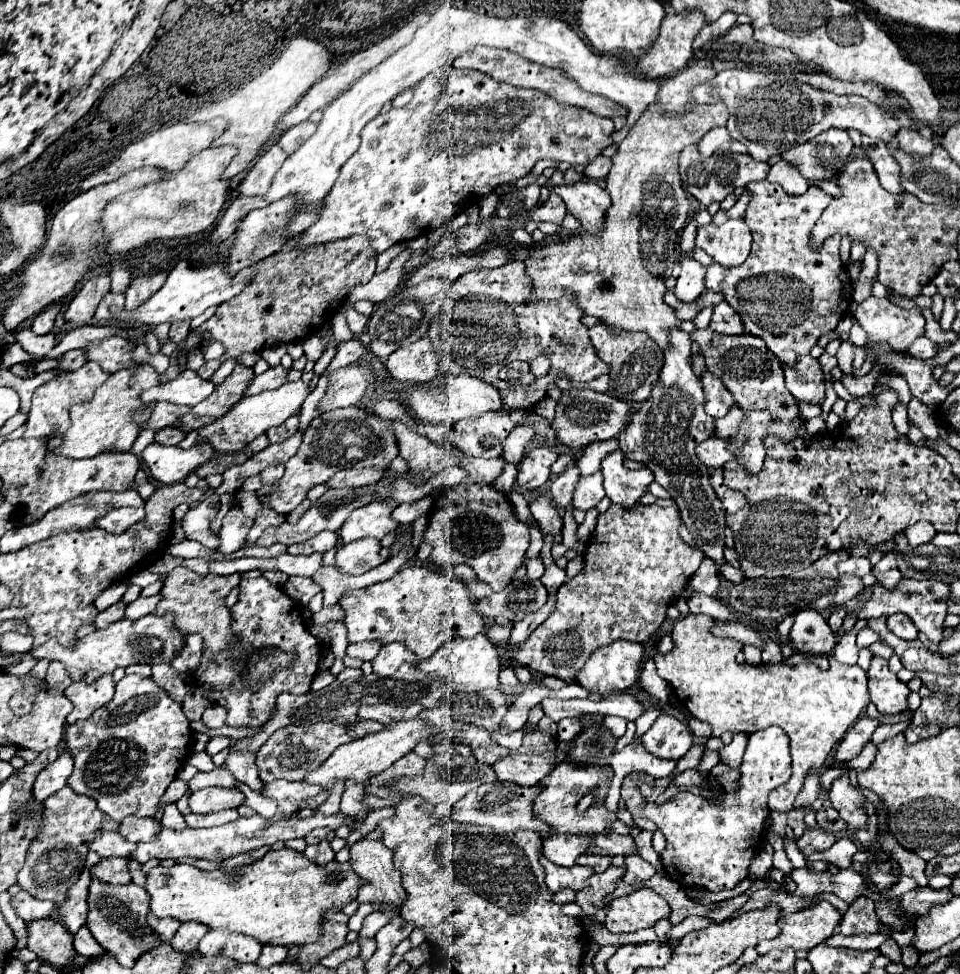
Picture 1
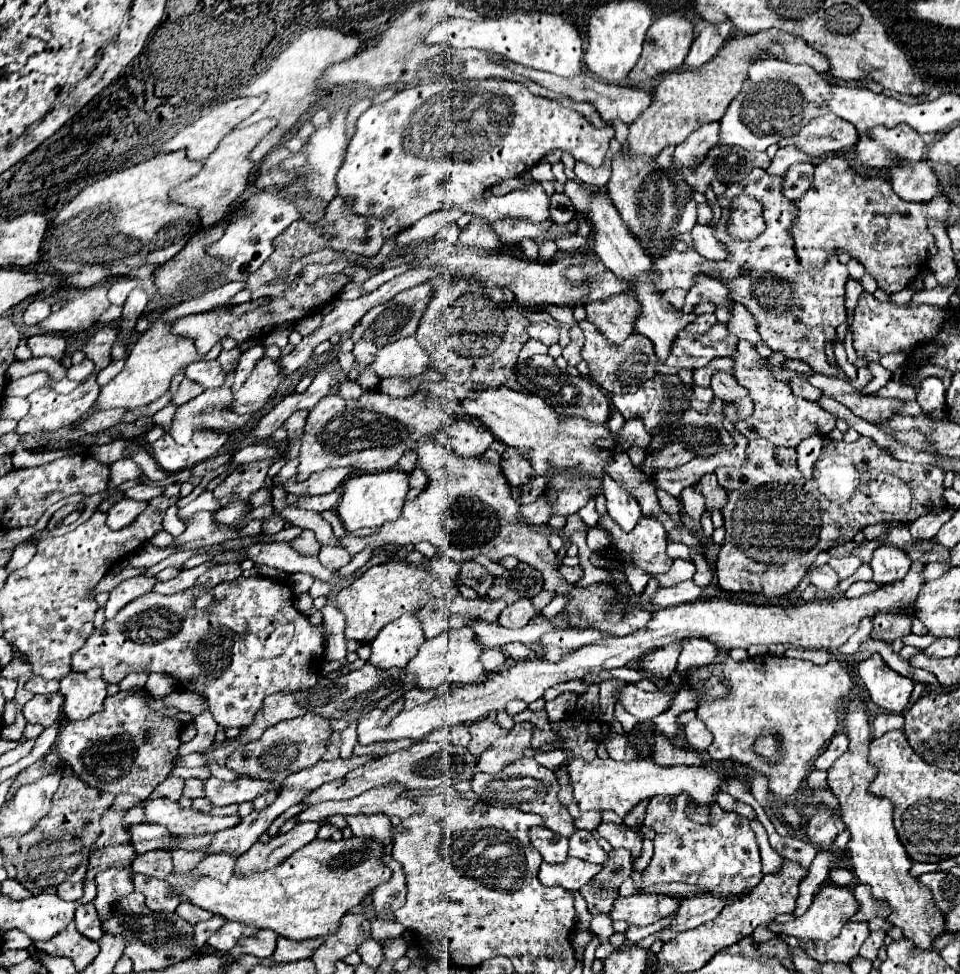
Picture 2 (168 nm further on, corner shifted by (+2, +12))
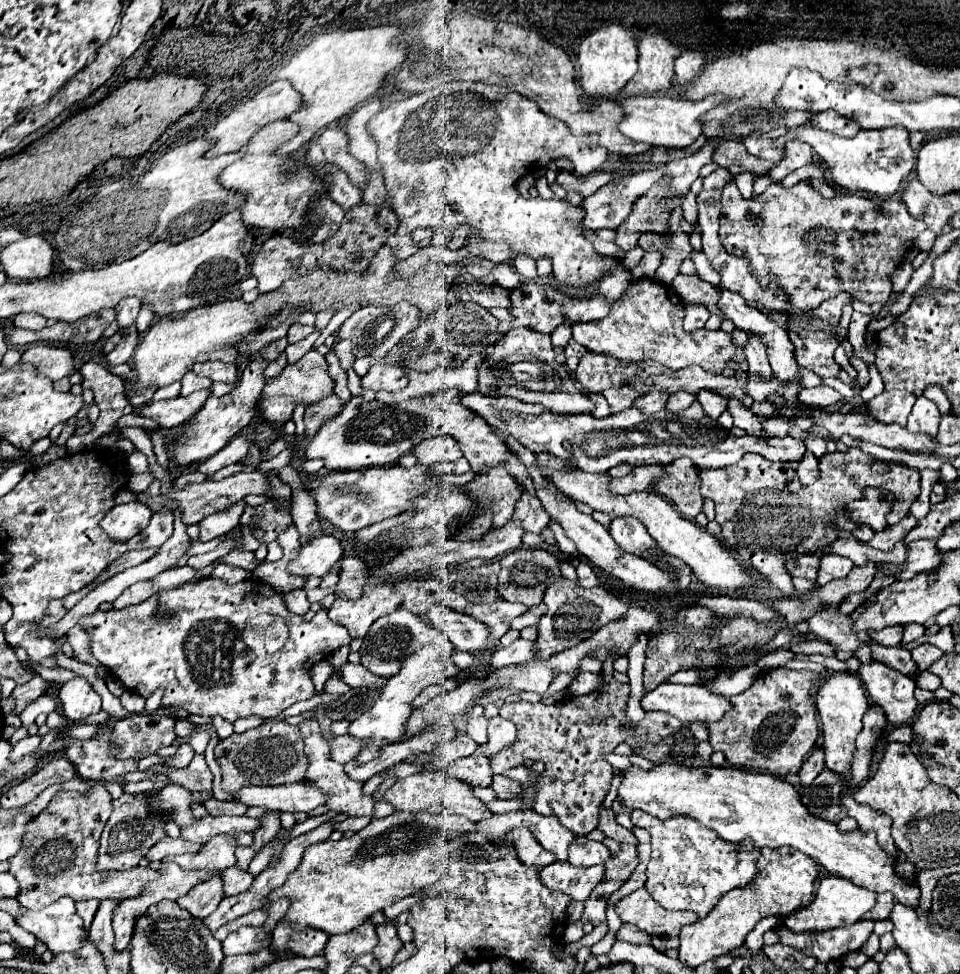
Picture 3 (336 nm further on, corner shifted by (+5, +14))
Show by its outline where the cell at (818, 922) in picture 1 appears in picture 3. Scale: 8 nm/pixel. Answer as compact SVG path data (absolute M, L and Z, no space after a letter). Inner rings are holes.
M825 877L819 883L819 889L815 893L815 899L803 907L797 909L795 913L791 913L789 917L785 917L785 927L789 927L795 933L803 933L803 931L821 931L821 929L833 929L833 927L845 927L845 925L853 925L855 921L861 921L863 915L867 911L873 909L877 899L877 893L865 889L865 887L857 887L851 881L845 881L843 877Z

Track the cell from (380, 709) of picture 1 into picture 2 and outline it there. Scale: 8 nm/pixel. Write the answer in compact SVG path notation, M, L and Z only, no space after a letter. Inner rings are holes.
M412 689L412 691L408 691L408 693L404 693L404 709L412 709L412 707L416 707L416 703L420 705L420 703L426 703L426 701L430 701L434 697L434 691L432 689Z

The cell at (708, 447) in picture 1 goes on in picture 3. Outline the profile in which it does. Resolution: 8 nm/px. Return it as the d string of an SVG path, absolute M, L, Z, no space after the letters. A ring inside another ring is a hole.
M641 465L635 467L629 475L621 477L621 479L611 479L609 483L609 491L617 493L617 495L629 495L635 491L647 491L651 489L651 485L663 477L663 467L661 465Z

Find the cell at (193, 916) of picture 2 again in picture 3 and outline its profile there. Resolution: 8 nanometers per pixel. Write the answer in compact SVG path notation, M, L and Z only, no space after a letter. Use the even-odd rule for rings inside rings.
M209 875L205 881L199 881L185 897L177 899L177 903L187 909L193 917L205 919L211 915L223 899L223 881L221 875Z

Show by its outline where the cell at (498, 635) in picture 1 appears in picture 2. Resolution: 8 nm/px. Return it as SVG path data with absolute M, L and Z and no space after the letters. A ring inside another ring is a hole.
M522 599L522 601L516 601L514 605L508 605L500 613L498 623L508 629L518 629L518 627L528 625L532 617L536 617L536 609L530 605L530 599Z

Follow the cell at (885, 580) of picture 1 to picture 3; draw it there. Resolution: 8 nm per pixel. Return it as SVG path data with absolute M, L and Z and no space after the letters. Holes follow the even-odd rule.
M913 541L907 545L907 561L901 567L897 579L913 579L917 573L935 569L941 563L941 551L937 549L937 541Z

